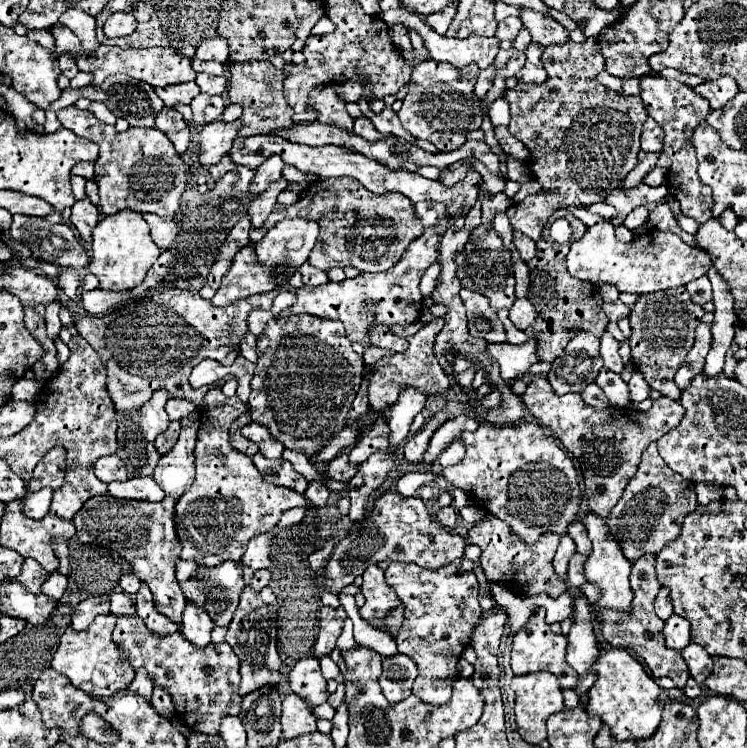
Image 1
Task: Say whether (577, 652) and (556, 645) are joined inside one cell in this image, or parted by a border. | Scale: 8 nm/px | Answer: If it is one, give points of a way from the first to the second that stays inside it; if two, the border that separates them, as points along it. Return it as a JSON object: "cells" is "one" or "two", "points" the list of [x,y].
{"cells":"two","points":[[567,635],[566,661],[577,673],[577,685],[574,689]]}

